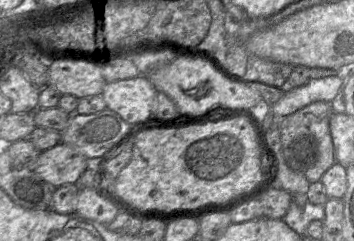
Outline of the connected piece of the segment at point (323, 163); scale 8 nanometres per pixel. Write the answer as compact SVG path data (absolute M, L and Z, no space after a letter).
M318 101L291 115L279 118L284 161L291 170L304 176L310 183L320 181L324 173L336 163L329 124L332 114L331 102Z

